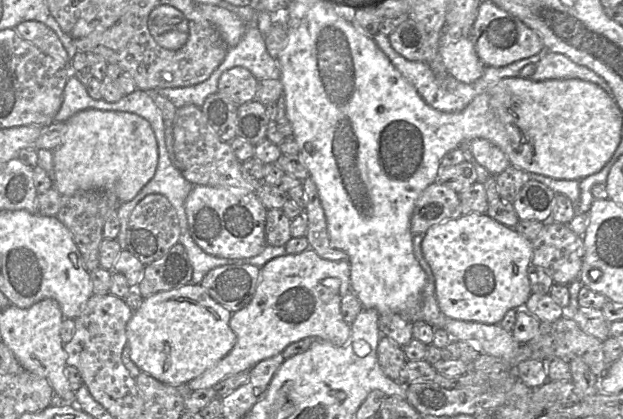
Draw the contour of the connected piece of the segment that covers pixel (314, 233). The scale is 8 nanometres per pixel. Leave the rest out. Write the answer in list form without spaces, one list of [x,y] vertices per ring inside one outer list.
[[[310,176],[303,181],[303,188],[307,198],[304,214],[308,220],[305,237],[309,242],[310,249],[326,260],[347,261],[348,255],[345,252],[330,246],[325,212],[321,204],[317,186]]]

